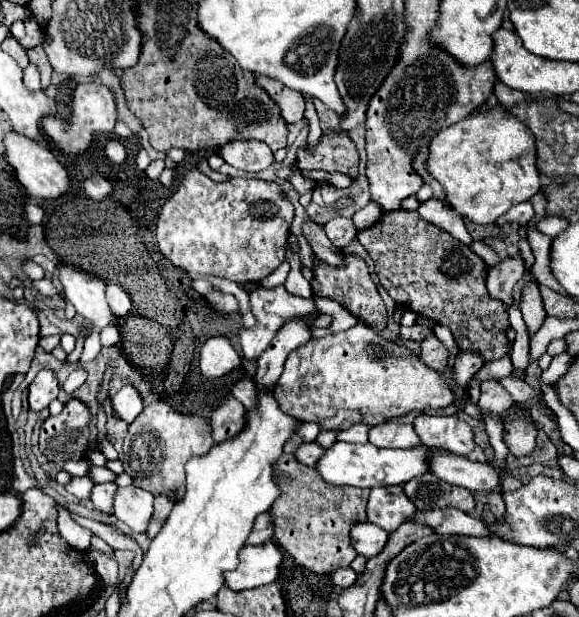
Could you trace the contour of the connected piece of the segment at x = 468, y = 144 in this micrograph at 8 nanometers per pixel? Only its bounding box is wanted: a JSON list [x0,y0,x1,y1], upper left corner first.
[425,104,541,224]

